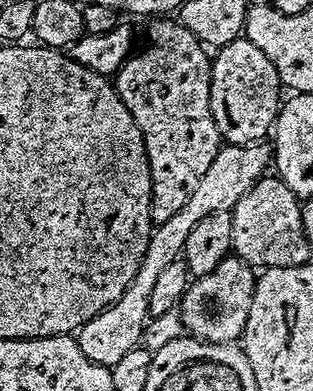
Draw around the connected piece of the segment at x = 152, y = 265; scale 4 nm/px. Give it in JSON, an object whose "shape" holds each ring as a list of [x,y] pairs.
{"shape":[[[257,143],[254,145],[230,145],[225,144],[214,155],[214,163],[210,163],[210,168],[203,173],[202,179],[198,182],[198,187],[194,187],[194,192],[190,194],[190,199],[186,199],[186,204],[166,223],[155,226],[150,235],[150,243],[146,247],[146,255],[138,267],[138,273],[122,291],[122,295],[110,307],[106,307],[94,319],[90,319],[75,334],[78,347],[86,359],[98,365],[112,366],[126,355],[126,351],[137,348],[141,344],[148,308],[150,307],[150,291],[154,291],[154,282],[158,279],[159,273],[170,263],[181,260],[186,239],[190,239],[190,231],[206,219],[206,215],[215,213],[231,213],[233,207],[258,183],[260,178],[265,176],[270,169],[270,149],[267,144]]]}

